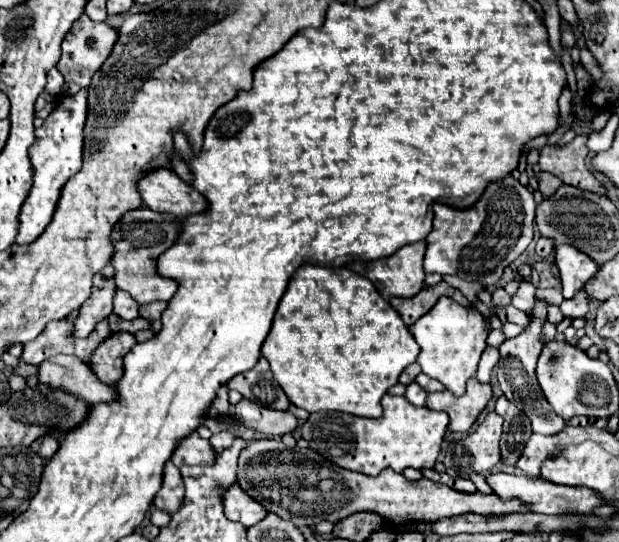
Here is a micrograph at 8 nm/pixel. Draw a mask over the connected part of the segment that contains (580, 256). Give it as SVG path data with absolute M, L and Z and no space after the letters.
M568 244L556 248L556 266L552 268L552 274L558 276L560 270L564 298L572 298L576 292L580 292L588 278L592 278L596 272L596 262Z

